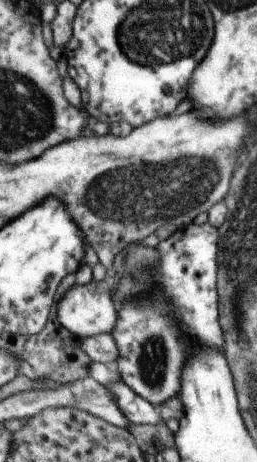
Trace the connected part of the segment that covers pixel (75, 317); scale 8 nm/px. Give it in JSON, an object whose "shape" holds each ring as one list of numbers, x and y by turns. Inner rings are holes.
{"shape":[[92,279,84,286,75,284,74,288,66,290,62,300,58,302,58,322,80,340,90,338,90,336,98,336,98,334,112,333,119,318,117,306,111,297,110,282,107,280]]}

